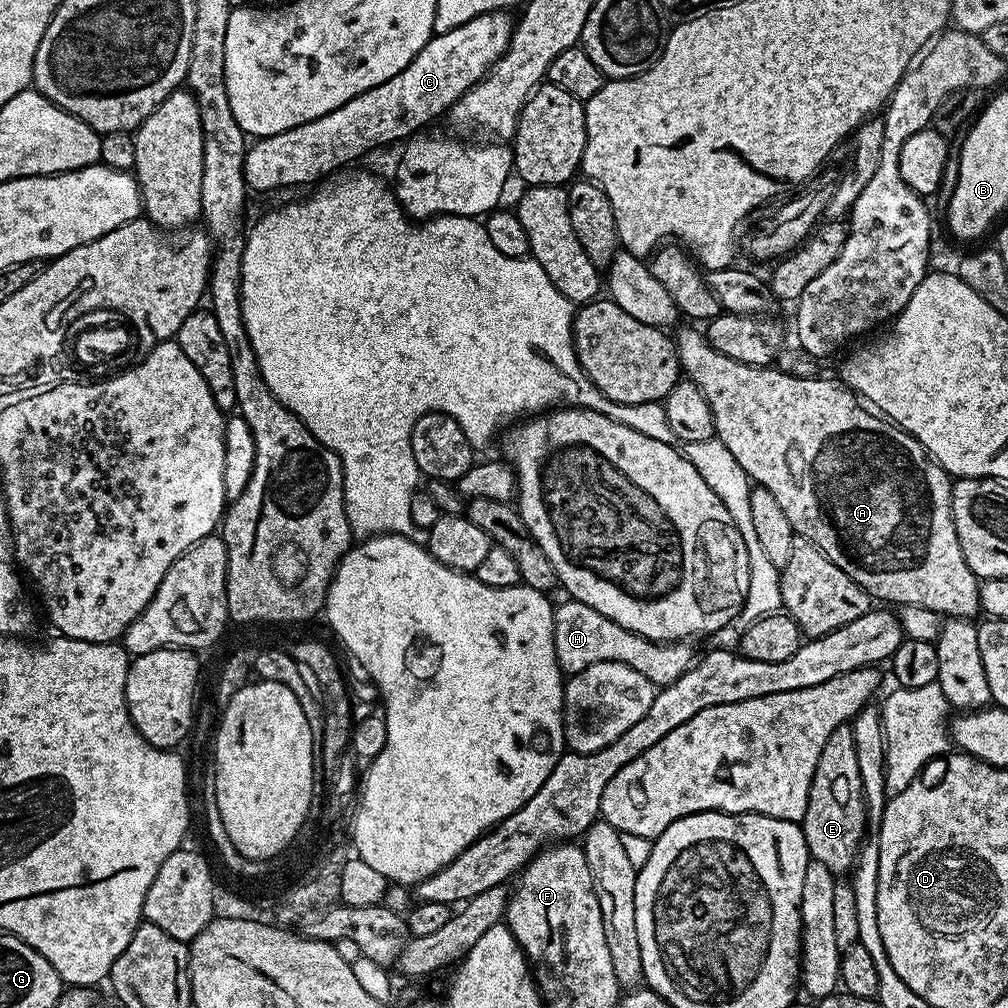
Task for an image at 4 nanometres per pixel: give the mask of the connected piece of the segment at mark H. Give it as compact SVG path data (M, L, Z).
M568 598L565 604L555 605L554 618L554 654L561 672L568 676L586 670L586 666L598 662L622 662L638 674L642 674L653 686L663 686L674 682L680 675L691 668L694 663L691 643L661 642L642 638L622 626L618 622L610 622L598 610L586 606L582 602Z

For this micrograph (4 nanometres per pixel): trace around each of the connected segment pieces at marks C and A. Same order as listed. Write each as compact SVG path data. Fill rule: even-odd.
M504 10L478 14L478 18L470 18L470 22L446 34L435 34L418 50L406 70L386 78L382 86L350 98L350 102L330 110L330 114L322 114L322 118L314 118L314 122L302 122L302 126L282 130L282 134L253 139L244 154L245 184L253 193L276 192L299 184L315 185L352 166L347 164L354 163L359 156L395 140L407 141L427 129L424 127L431 120L439 116L441 119L458 98L466 95L500 61L514 27L513 17L508 16L511 15Z
M688 327L692 328L684 328L680 333L675 333L676 351L680 353L680 366L686 373L687 379L697 384L700 387L700 393L708 400L712 411L712 421L716 427L715 439L722 441L726 450L734 454L738 466L746 470L749 481L755 482L759 487L770 490L770 494L774 494L778 506L782 506L782 514L790 518L790 526L795 535L805 536L807 540L814 542L814 546L818 546L818 550L822 550L822 554L826 554L826 558L830 558L830 562L834 562L838 570L846 570L846 574L850 574L850 578L858 582L858 586L862 586L869 597L876 599L877 596L880 599L877 601L885 605L926 606L926 610L934 610L944 618L972 618L980 612L981 581L970 570L962 554L958 534L954 530L953 477L949 476L941 464L937 464L928 455L928 451L911 434L883 415L869 410L862 403L861 397L843 383L835 384L832 380L820 380L821 378L811 376L791 376L790 373L782 372L776 366L759 368L742 362L734 362L734 358L726 358L726 354L718 354L718 350L714 350L714 346L708 344L707 335L701 329L700 332L696 329L699 327Z

